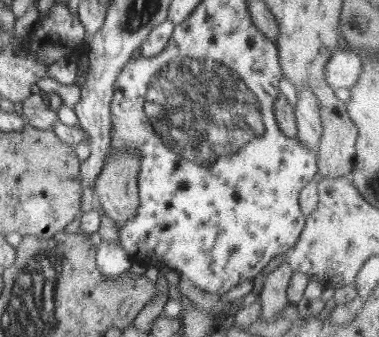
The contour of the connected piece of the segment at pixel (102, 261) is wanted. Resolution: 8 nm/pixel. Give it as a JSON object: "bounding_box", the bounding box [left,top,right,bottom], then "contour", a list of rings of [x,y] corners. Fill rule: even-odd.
{"bounding_box":[96,241,132,279],"contour":[[[101,241],[101,246],[96,252],[96,267],[104,277],[114,279],[123,272],[129,271],[132,264],[129,254],[120,244]]]}

